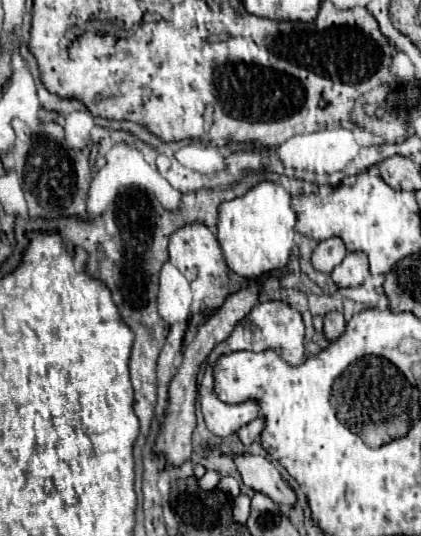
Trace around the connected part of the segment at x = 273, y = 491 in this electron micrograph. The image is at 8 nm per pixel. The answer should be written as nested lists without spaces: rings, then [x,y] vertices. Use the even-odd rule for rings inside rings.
[[[237,455],[235,463],[243,477],[243,483],[257,493],[271,497],[281,507],[293,507],[297,503],[293,487],[283,479],[279,469],[269,459],[255,455]]]

